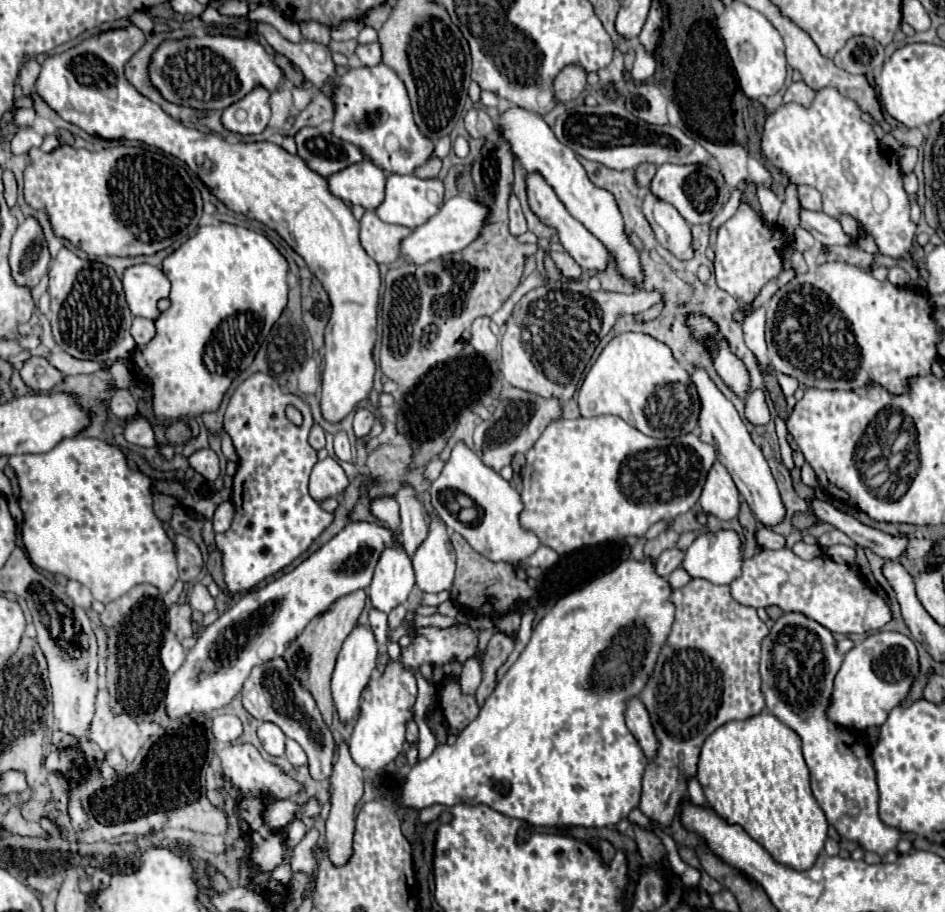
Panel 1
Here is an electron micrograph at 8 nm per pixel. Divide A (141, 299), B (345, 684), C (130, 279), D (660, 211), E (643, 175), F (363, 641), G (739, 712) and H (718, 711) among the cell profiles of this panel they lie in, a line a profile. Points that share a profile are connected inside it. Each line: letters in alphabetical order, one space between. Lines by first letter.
A C
B F
D
E
G H

